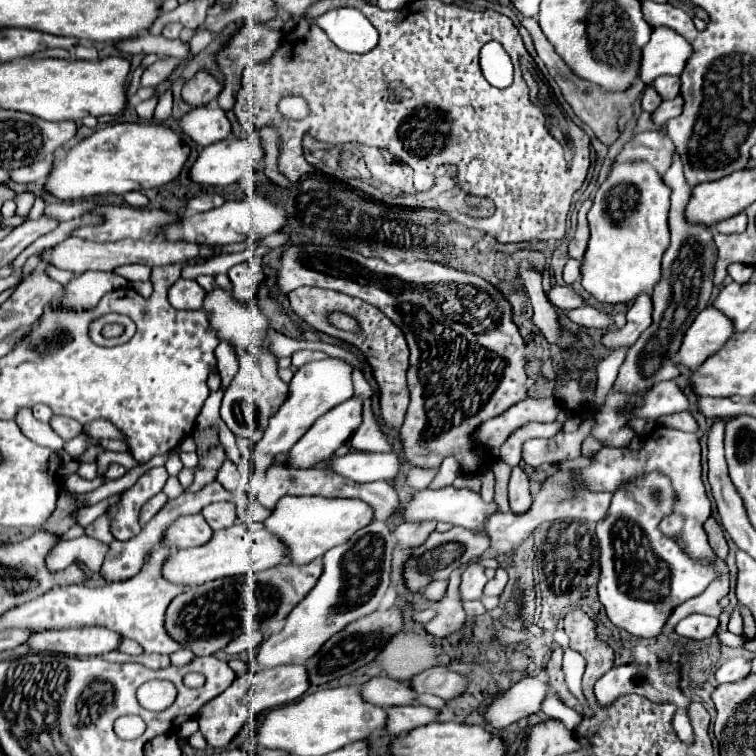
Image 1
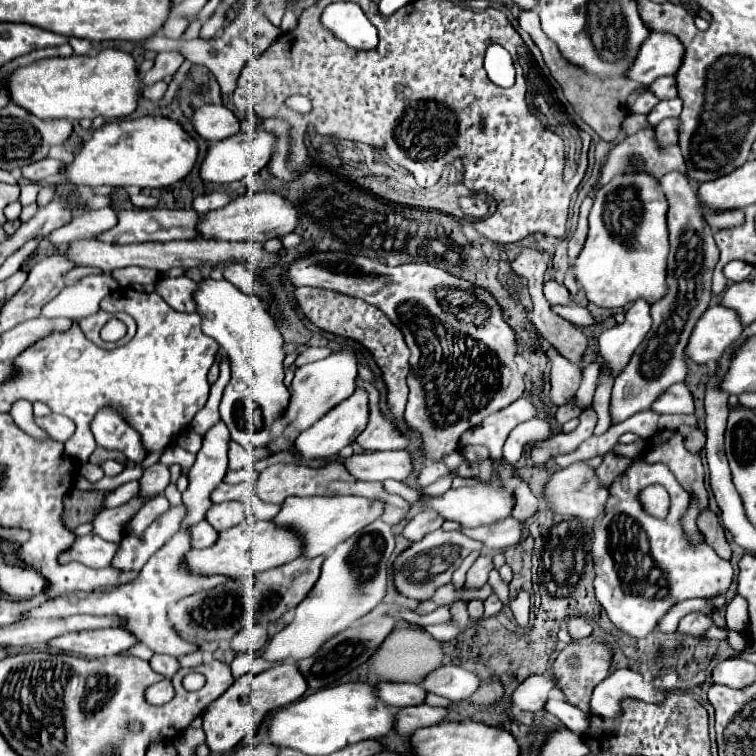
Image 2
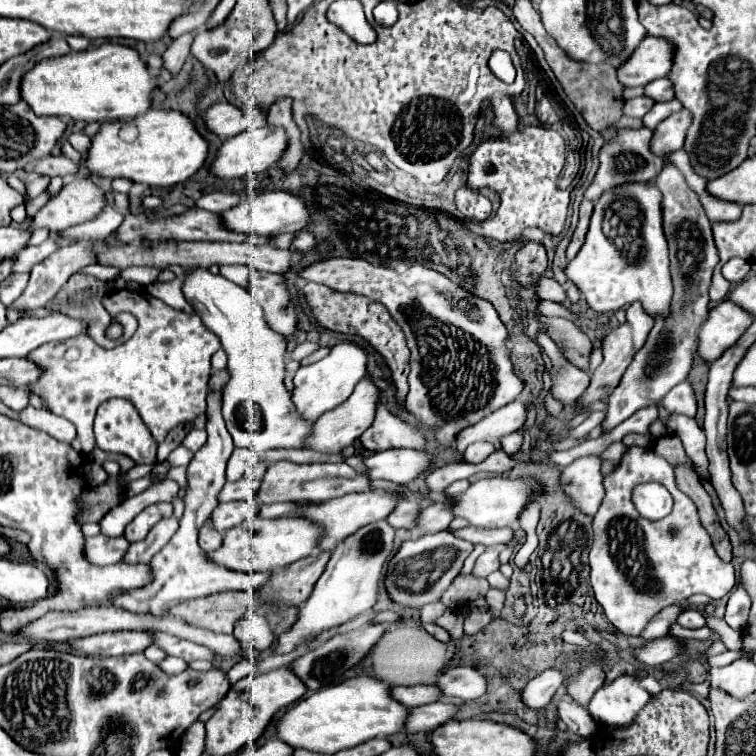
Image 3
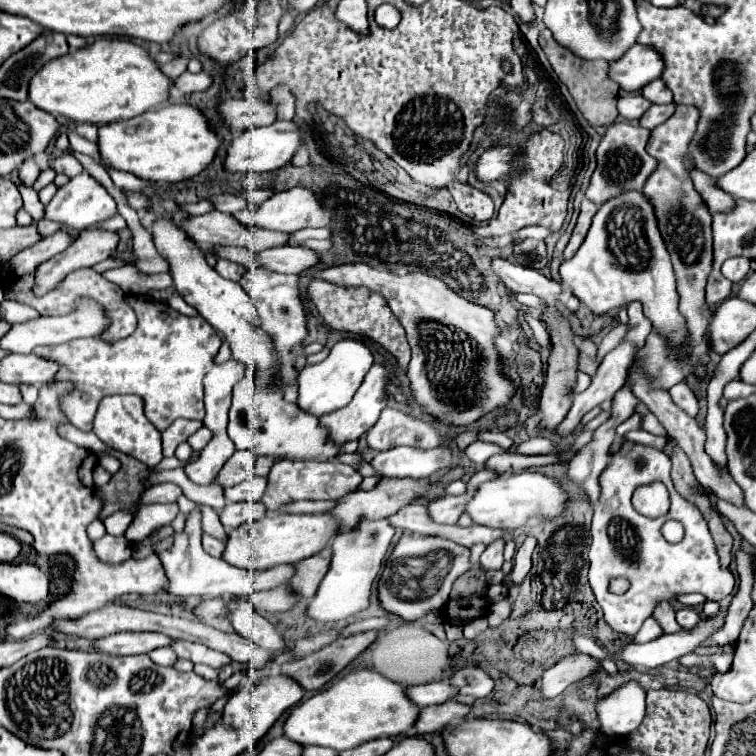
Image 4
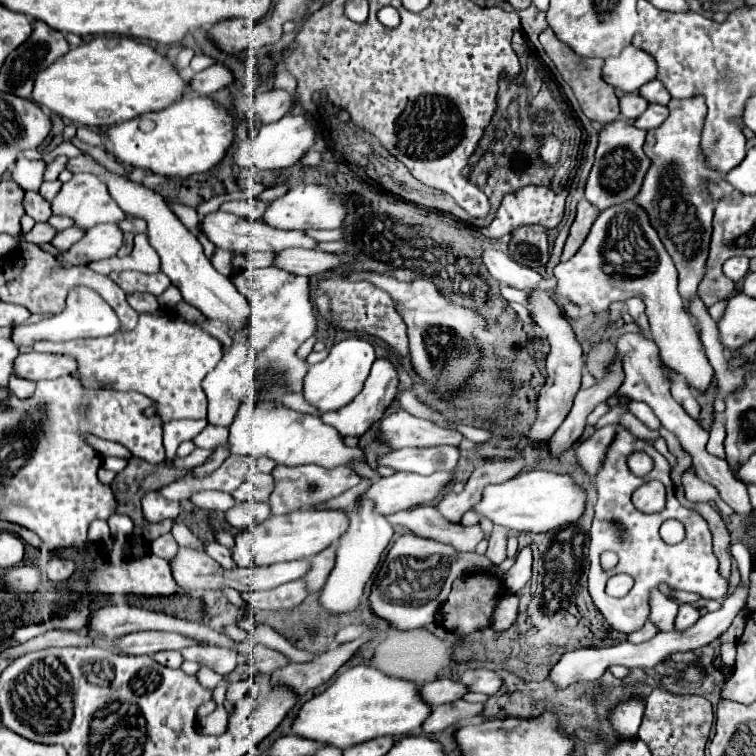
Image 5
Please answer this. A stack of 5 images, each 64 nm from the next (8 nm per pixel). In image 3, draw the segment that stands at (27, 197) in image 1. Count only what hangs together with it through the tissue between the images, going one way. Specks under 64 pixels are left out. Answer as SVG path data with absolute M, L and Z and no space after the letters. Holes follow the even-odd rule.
M34 176L26 188L28 188L28 198L36 198L40 192L44 192L50 184L50 176Z

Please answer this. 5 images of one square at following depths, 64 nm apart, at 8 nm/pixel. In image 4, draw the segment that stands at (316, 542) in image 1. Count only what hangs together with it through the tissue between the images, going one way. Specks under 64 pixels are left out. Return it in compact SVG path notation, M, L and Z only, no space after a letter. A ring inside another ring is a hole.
M380 478L380 482L368 492L350 492L350 494L346 494L342 498L342 502L330 514L340 518L342 528L346 528L346 526L354 528L364 516L372 518L372 520L388 518L388 516L396 514L402 506L412 504L416 498L420 498L428 492L430 492L430 480L428 478L420 478L420 480L414 480L414 478Z

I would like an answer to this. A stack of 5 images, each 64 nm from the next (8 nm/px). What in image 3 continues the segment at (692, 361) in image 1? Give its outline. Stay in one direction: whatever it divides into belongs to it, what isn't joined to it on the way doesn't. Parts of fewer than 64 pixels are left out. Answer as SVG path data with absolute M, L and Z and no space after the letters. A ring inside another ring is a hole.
M722 300L710 310L710 318L700 328L698 354L714 362L724 350L738 342L738 338L750 328L754 316L730 300Z

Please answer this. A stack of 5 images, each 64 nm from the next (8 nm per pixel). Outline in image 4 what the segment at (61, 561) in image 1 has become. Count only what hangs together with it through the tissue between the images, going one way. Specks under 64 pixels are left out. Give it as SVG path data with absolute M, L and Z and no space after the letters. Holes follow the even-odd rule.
M104 536L94 542L94 552L102 562L124 562L132 556L128 540L126 538L116 538L116 536Z

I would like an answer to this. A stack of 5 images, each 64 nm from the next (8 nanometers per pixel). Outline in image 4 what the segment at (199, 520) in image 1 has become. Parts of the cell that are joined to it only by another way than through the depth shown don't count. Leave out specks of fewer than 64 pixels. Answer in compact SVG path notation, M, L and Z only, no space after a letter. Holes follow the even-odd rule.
M208 534L202 536L202 546L204 546L204 550L206 550L210 556L214 556L214 558L222 558L224 548L226 548L224 542L220 542L220 540L216 540L216 538L208 536Z

